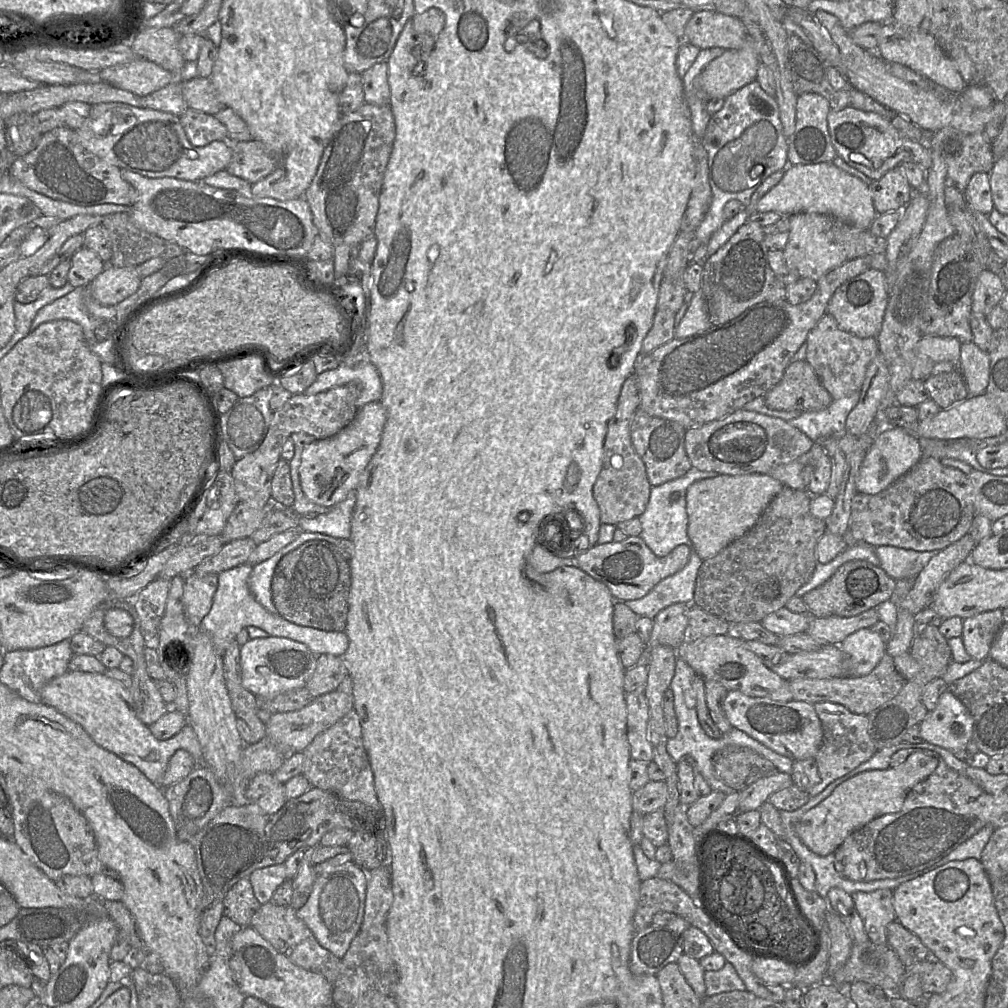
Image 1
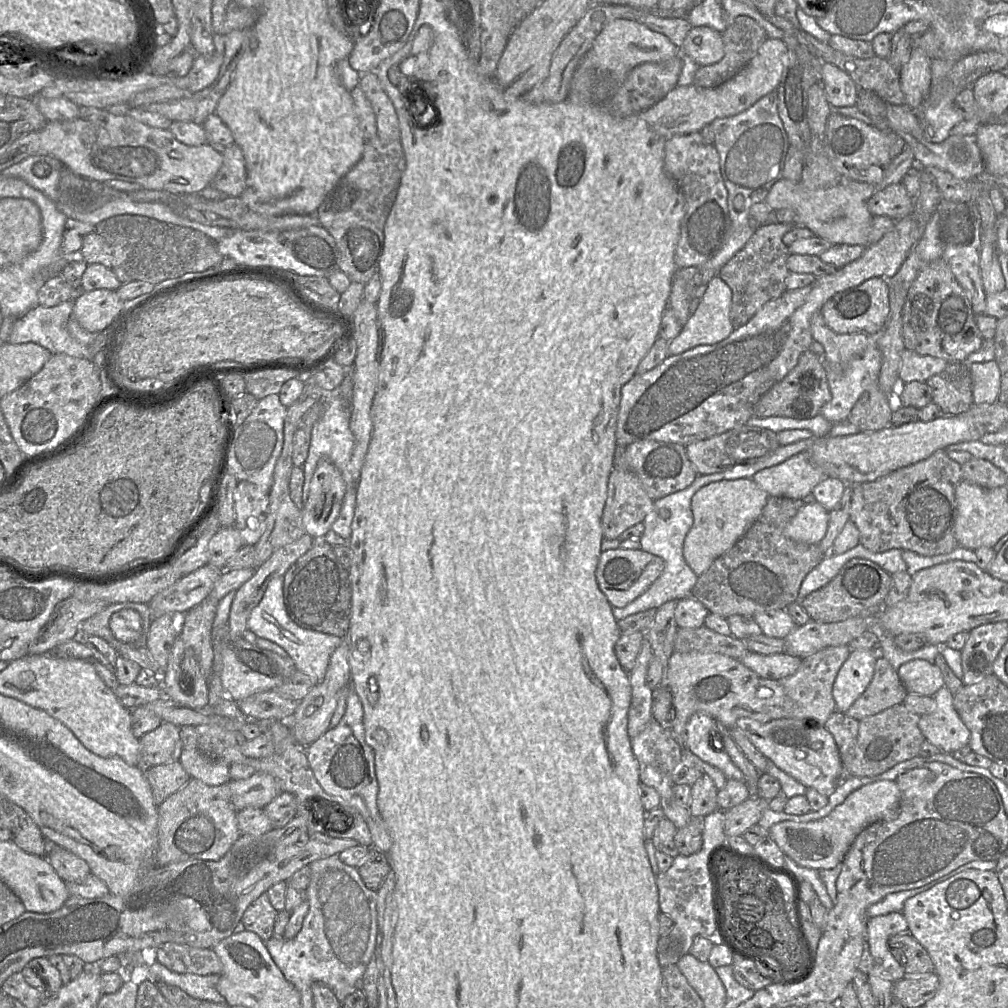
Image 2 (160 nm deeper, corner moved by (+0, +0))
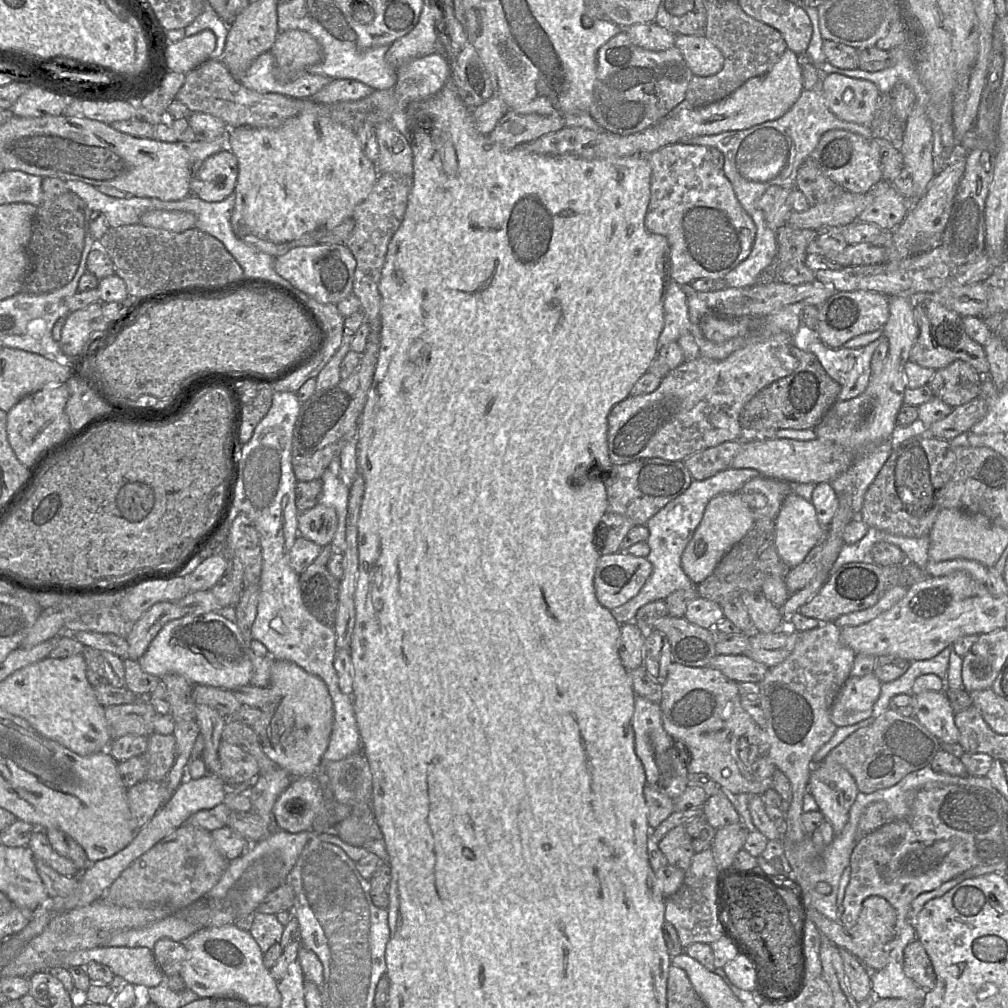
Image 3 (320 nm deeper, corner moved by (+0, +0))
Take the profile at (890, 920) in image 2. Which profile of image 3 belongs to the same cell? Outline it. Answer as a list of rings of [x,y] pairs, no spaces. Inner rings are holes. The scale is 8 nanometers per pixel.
[[[906,923],[889,943],[890,952],[886,967],[878,971],[870,971],[872,993],[877,998],[924,1000],[925,991],[908,978],[903,971],[904,949],[914,940],[916,940],[916,933],[913,924]]]

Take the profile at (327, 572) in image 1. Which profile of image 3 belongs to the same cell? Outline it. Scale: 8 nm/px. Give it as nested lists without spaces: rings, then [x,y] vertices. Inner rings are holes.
[[[331,544],[322,547],[318,557],[299,574],[303,602],[322,624],[333,627],[338,611],[340,581],[328,570],[334,553]]]

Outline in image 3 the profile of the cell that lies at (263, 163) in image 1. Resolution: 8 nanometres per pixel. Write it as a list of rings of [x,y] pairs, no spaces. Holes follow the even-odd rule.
[[[225,149],[203,162],[190,182],[190,192],[206,202],[221,202],[234,192],[237,178],[237,158]]]

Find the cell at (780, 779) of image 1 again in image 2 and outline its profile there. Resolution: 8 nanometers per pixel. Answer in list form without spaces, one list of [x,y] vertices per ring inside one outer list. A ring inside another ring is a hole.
[[[752,795],[744,802],[728,809],[725,813],[724,833],[727,837],[740,836],[757,824],[768,800]]]

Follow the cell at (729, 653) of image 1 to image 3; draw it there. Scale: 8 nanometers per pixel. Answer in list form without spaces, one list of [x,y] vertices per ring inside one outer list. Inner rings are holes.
[[[673,662],[662,685],[662,723],[665,731],[687,749],[689,773],[707,774],[729,795],[763,795],[773,788],[773,781],[771,778],[762,781],[752,779],[739,756],[739,744],[742,737],[751,743],[745,751],[749,763],[753,764],[759,760],[758,757],[767,755],[769,737],[743,709],[738,686],[737,682],[709,665],[688,667]]]

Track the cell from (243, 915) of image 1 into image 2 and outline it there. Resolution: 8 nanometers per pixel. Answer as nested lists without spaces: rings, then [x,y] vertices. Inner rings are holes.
[[[264,893],[245,910],[241,922],[245,931],[256,933],[266,943],[273,937],[277,915],[268,895]]]

